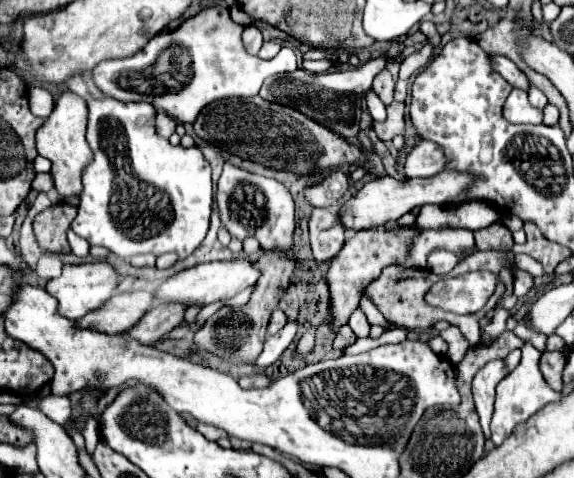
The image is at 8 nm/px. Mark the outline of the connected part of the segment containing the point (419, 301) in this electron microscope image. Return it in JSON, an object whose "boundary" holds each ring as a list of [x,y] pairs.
{"boundary":[[[389,266],[383,270],[381,278],[377,282],[371,282],[367,286],[367,294],[371,296],[371,300],[377,304],[377,308],[381,310],[381,314],[385,316],[387,322],[399,326],[399,328],[405,328],[405,330],[427,330],[427,328],[433,328],[435,322],[439,320],[445,320],[451,322],[453,326],[461,328],[463,336],[475,346],[479,342],[479,320],[483,318],[487,312],[494,309],[499,299],[505,293],[505,285],[502,282],[498,282],[496,285],[495,292],[488,300],[488,303],[483,309],[474,314],[457,315],[447,314],[443,310],[433,310],[433,306],[427,306],[425,302],[425,294],[429,290],[429,286],[433,284],[435,276],[429,272],[429,270],[407,270],[407,272],[401,272],[397,266]]]}

